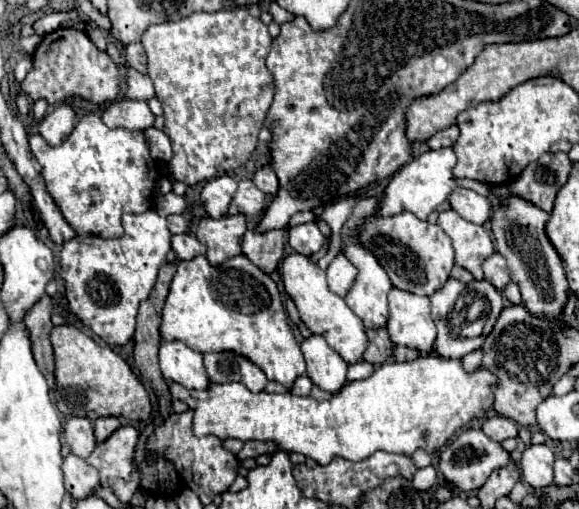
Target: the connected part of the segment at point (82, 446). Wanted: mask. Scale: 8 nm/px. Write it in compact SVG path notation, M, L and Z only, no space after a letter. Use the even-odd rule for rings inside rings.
M71 416L63 428L63 436L65 436L65 442L71 448L71 452L79 458L87 458L95 448L93 424L89 418Z

